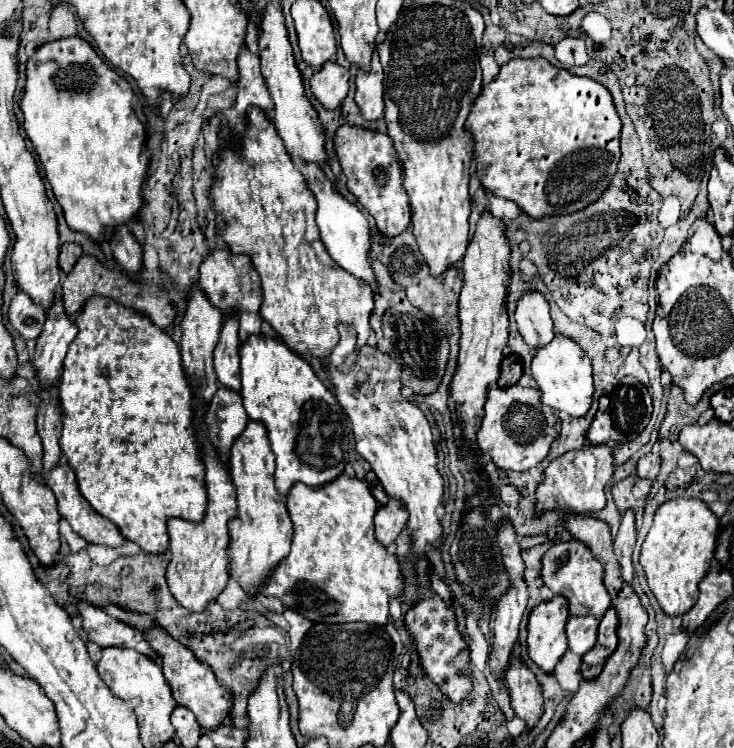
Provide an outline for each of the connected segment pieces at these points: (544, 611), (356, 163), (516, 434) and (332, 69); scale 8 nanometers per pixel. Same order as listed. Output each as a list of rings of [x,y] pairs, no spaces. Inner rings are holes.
[[[554,596],[532,608],[528,620],[528,650],[530,658],[544,670],[552,672],[562,654],[568,648],[566,626],[568,620],[568,600],[564,596]]]
[[[344,124],[336,130],[334,150],[340,160],[342,172],[348,178],[348,182],[346,182],[348,190],[376,220],[378,230],[384,236],[402,234],[410,226],[412,218],[410,218],[408,194],[402,186],[402,166],[398,164],[392,140],[386,134],[380,134],[378,130]]]
[[[520,384],[510,388],[492,386],[488,388],[484,412],[486,414],[476,436],[478,450],[498,468],[526,472],[538,466],[546,458],[552,440],[560,434],[560,416],[540,402],[538,388],[524,388]]]
[[[326,62],[322,70],[312,76],[310,90],[326,110],[336,110],[348,94],[348,78],[350,74],[346,68],[336,62]]]

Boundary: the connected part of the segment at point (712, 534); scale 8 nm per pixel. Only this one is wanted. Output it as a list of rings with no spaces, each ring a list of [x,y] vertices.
[[[698,498],[668,500],[656,510],[654,524],[642,542],[640,566],[646,572],[652,594],[668,616],[682,616],[694,606],[698,598],[698,584],[712,564],[716,536],[718,518]]]

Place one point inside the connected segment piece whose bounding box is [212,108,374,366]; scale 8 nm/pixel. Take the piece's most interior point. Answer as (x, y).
(261, 196)

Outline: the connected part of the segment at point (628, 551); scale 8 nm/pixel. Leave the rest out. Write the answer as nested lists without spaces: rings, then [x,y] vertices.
[[[626,510],[622,514],[622,522],[620,522],[620,530],[614,538],[614,554],[620,562],[622,568],[622,578],[626,582],[632,582],[634,578],[634,568],[632,568],[632,550],[636,544],[636,522],[634,522],[634,514],[632,510]]]

